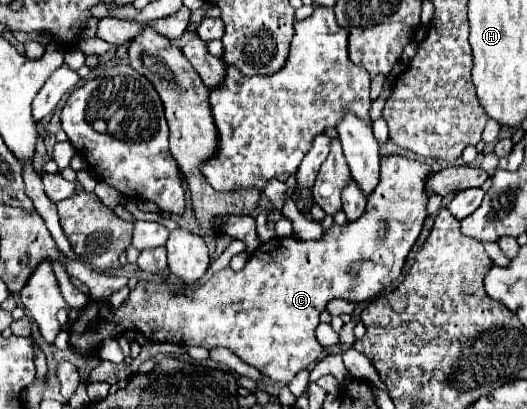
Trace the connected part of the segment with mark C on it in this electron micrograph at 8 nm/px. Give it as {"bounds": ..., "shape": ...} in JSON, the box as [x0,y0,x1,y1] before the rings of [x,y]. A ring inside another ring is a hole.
{"bounds":[71,154,431,384],"shape":[[[389,154],[381,158],[379,184],[367,196],[367,208],[361,218],[355,222],[345,222],[343,226],[333,224],[325,230],[321,240],[295,240],[295,238],[273,238],[261,244],[247,260],[245,268],[235,272],[223,268],[213,274],[201,288],[189,292],[171,294],[165,282],[153,284],[139,280],[135,290],[131,290],[127,302],[119,310],[107,306],[107,302],[91,302],[85,306],[77,322],[71,326],[71,348],[87,356],[99,348],[105,338],[115,338],[127,330],[139,330],[147,340],[155,342],[173,342],[183,346],[227,346],[243,362],[257,368],[263,376],[273,382],[289,384],[297,372],[309,368],[317,362],[321,354],[321,344],[317,342],[315,328],[319,326],[319,314],[325,310],[327,302],[333,298],[351,300],[355,304],[373,300],[381,290],[395,282],[403,270],[405,258],[417,242],[423,224],[427,220],[427,192],[425,184],[431,176],[431,168],[419,160],[409,160],[401,154]]]}

